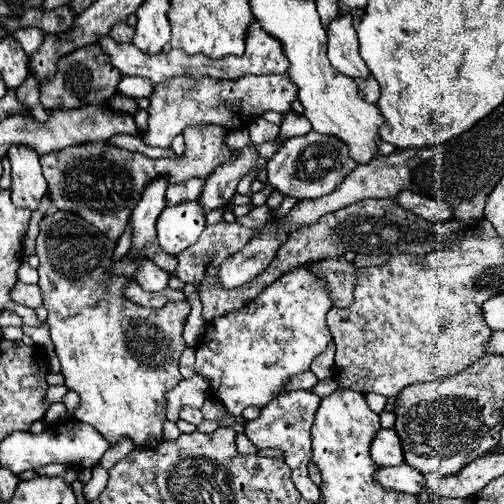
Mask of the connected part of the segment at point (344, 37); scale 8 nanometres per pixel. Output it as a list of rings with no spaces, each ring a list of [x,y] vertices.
[[[339,16],[329,24],[327,56],[341,74],[355,80],[355,78],[367,78],[371,76],[371,72],[363,62],[363,58],[359,56],[359,40],[353,22],[355,22],[353,16]]]

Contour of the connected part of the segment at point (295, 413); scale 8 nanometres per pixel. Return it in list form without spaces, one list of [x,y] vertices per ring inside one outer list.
[[[295,390],[295,392],[283,392],[271,400],[265,408],[261,408],[259,418],[245,422],[245,434],[257,448],[275,448],[281,450],[285,456],[287,466],[293,472],[293,482],[297,490],[303,494],[303,498],[311,502],[319,502],[321,492],[319,486],[311,482],[307,474],[307,464],[311,462],[311,424],[315,418],[315,412],[319,408],[321,398],[315,396],[309,390]]]

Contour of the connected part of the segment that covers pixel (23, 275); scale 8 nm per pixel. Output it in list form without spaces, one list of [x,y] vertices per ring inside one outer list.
[[[23,262],[21,268],[19,268],[19,280],[25,282],[25,284],[37,284],[37,280],[39,280],[37,270],[31,268],[27,262]]]

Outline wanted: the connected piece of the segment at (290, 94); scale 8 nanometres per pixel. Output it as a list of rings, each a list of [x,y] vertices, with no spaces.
[[[287,74],[243,76],[237,80],[215,80],[207,76],[195,80],[191,76],[175,76],[161,84],[155,84],[153,94],[149,96],[151,100],[147,108],[149,126],[143,134],[143,140],[149,146],[169,148],[173,138],[179,136],[187,126],[217,124],[225,130],[243,128],[251,118],[259,118],[267,110],[287,114],[295,98],[297,98],[297,86],[291,82]]]

